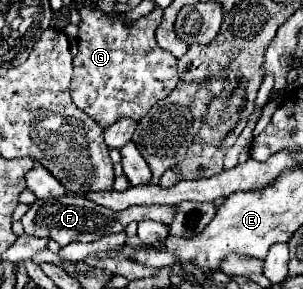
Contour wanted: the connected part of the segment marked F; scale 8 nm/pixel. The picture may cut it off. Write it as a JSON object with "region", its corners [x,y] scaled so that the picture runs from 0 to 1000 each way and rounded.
{"region":[[[211,671],[205,685],[158,685],[158,692],[119,692],[99,727],[73,747],[79,803],[125,824],[165,824],[185,830],[198,851],[218,851],[231,837],[310,837],[337,817],[403,803],[436,761],[521,761],[541,775],[561,775],[574,754],[574,720],[561,713],[429,713],[416,727],[363,727],[343,713],[323,713],[317,699],[264,678],[264,671]]]}

